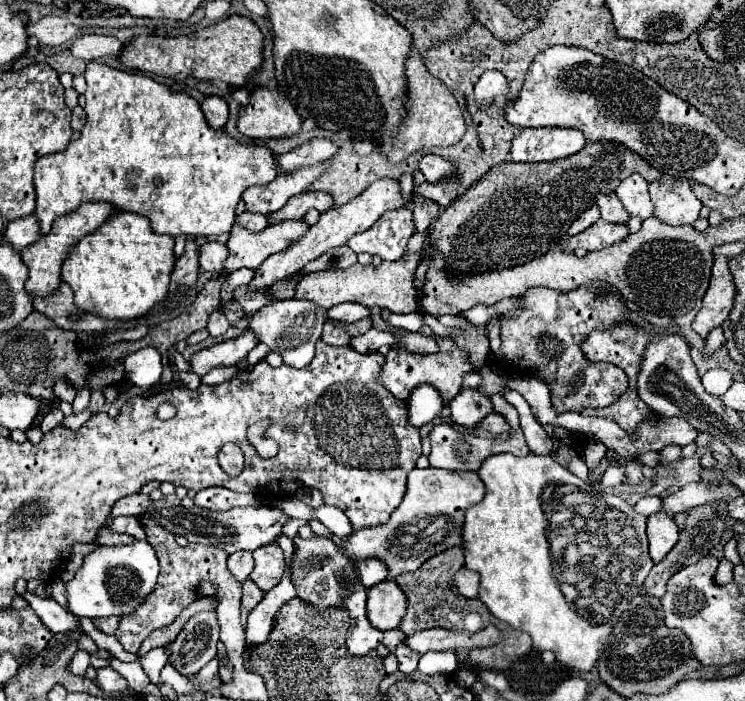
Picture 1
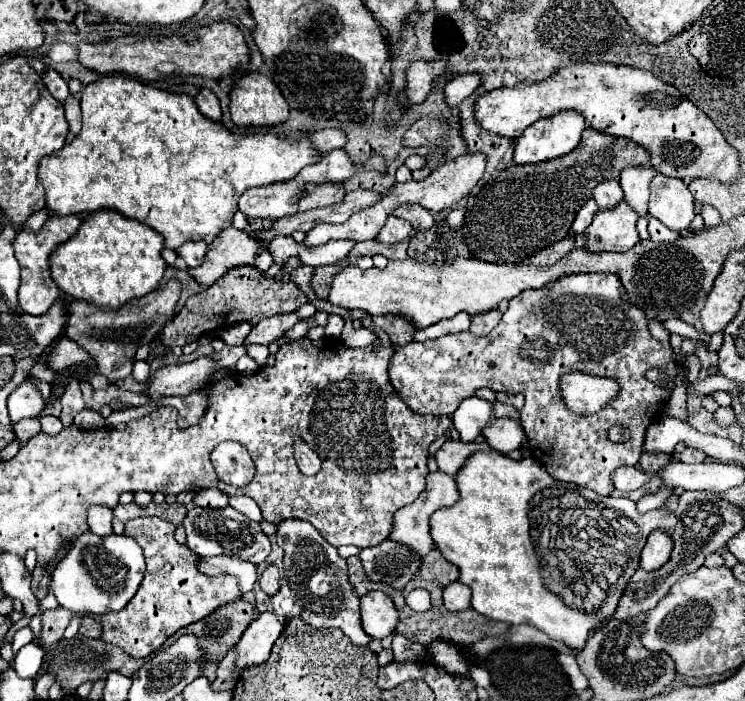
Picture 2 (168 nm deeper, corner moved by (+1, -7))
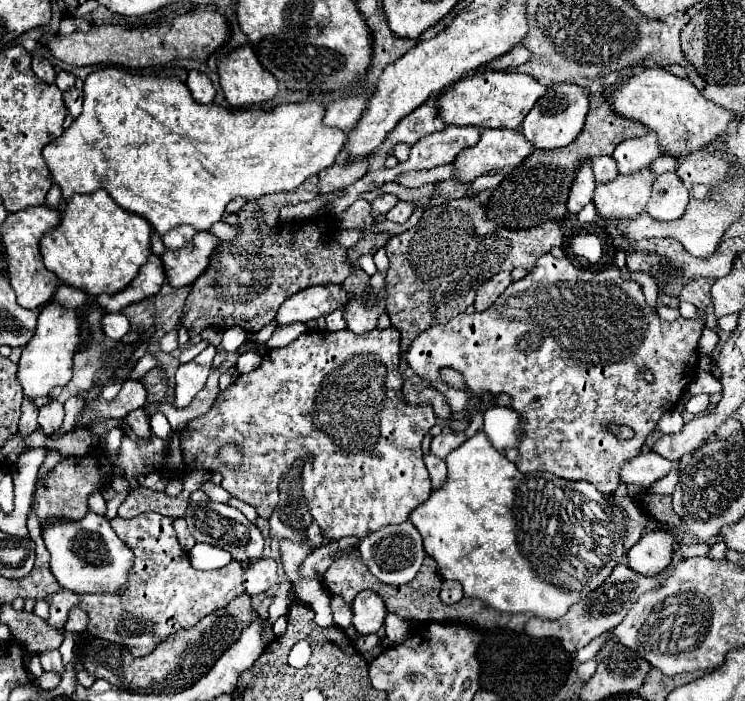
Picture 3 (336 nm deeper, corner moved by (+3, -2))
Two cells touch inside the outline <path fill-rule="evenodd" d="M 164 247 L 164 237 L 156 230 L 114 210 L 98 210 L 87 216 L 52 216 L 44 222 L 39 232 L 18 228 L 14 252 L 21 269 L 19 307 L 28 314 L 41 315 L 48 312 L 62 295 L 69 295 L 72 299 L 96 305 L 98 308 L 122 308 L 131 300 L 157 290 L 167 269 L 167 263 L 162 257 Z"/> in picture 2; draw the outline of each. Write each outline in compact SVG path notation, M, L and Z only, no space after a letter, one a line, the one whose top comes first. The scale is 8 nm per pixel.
M98 210L83 216L80 229L51 254L51 278L62 295L98 308L119 309L157 290L167 269L162 257L164 247L164 237L156 230L120 212Z
M71 214L67 216L52 216L44 222L39 232L29 232L18 228L17 236L14 239L14 252L21 269L21 283L18 289L19 307L24 312L32 315L41 315L48 312L48 309L62 298L58 285L51 278L50 256L60 244L64 244L80 229L83 216Z

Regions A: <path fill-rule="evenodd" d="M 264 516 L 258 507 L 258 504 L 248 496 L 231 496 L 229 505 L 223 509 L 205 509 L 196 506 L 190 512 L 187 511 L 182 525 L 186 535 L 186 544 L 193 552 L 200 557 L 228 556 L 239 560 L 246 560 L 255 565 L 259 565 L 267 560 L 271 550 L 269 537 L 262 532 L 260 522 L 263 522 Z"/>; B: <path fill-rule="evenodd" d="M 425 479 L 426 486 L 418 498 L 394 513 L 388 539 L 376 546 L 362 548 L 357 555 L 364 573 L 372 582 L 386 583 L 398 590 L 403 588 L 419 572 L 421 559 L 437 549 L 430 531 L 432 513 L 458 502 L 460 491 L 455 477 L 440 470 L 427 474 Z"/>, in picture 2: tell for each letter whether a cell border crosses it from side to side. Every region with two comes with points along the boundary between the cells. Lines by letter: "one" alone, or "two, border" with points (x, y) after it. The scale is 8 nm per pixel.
A: two, border (228, 505), (231, 505), (250, 519), (259, 523)
B: two, border (388, 539), (391, 538), (397, 543), (405, 545), (420, 559)

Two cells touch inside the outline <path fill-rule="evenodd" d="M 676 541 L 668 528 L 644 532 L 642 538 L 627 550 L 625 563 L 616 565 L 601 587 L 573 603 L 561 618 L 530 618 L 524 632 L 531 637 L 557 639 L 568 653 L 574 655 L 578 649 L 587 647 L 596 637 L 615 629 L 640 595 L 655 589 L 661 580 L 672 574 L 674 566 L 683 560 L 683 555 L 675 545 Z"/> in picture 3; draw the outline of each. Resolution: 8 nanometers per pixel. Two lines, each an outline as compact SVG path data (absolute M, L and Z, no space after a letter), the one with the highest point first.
M668 528L644 532L642 538L627 550L625 563L640 575L659 575L670 566L676 541Z
M676 548L671 559L670 566L661 571L659 575L645 576L636 573L627 563L619 564L614 567L610 576L602 583L601 587L585 595L577 603L573 603L565 615L558 619L530 618L525 626L524 632L531 637L553 638L559 640L564 649L570 654L575 654L578 649L587 647L596 637L603 636L606 632L615 629L615 627L624 620L627 611L638 601L640 595L658 587L661 580L670 576L674 566L682 562L683 555Z

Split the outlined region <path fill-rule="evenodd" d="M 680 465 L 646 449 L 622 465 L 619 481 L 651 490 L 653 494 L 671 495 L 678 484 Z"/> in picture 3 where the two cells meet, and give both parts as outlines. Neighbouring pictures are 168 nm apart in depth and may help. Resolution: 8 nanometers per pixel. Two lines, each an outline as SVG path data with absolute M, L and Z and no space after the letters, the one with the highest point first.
M646 449L622 465L619 481L625 485L637 485L649 490L653 483L657 483L662 477L669 475L670 470L675 470L680 465L677 461L669 461Z
M681 467L676 468L675 470L670 470L669 475L665 475L662 479L658 480L657 483L653 483L650 486L649 490L653 494L657 495L671 495L674 494L674 490L678 484L679 473Z

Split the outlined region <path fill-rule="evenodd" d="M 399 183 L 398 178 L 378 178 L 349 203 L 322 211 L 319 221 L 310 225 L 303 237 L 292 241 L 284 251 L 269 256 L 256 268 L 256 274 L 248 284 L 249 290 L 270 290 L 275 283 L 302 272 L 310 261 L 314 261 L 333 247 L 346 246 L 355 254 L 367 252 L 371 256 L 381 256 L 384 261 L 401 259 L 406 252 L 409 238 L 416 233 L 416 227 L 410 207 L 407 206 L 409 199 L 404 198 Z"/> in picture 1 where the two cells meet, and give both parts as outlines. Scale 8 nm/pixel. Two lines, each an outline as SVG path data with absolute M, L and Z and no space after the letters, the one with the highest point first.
M378 178L365 191L362 191L361 195L351 199L349 203L328 211L322 211L319 221L315 225L310 225L309 230L303 237L292 241L284 251L269 256L263 264L256 268L256 274L248 284L249 290L270 290L275 283L284 281L297 272L302 272L310 261L314 261L323 253L328 252L328 249L345 246L346 241L353 235L363 233L363 231L373 227L373 224L376 224L384 216L384 213L406 207L409 199L404 198L403 190L399 183L398 178Z
M410 207L395 209L393 212L386 212L380 220L373 224L373 227L353 235L345 246L352 249L355 254L367 252L371 256L378 255L384 261L397 261L403 257L409 242L409 238L416 233L416 227L413 222L413 216Z

